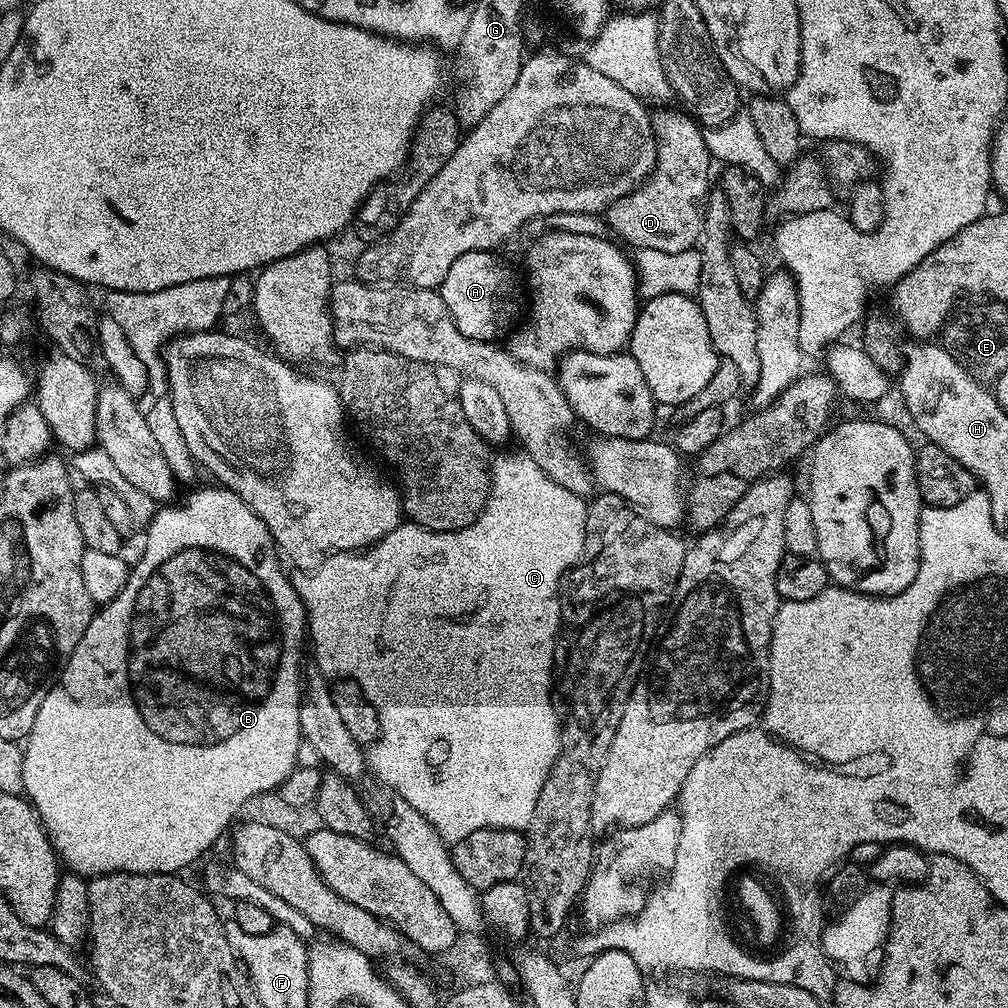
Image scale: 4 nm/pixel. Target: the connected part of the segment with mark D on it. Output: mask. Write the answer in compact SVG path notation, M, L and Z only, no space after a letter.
M680 112L651 113L656 135L656 161L652 172L635 192L608 207L606 219L613 232L611 235L625 245L632 244L633 249L678 254L687 248L696 248L700 239L704 207L714 184L714 161L708 153L701 125L691 115Z

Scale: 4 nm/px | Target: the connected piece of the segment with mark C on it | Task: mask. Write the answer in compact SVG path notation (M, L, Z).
M516 452L495 457L492 464L492 492L482 514L470 526L459 528L457 532L431 532L417 524L402 522L371 548L326 558L328 568L315 568L312 571L314 578L310 578L310 572L296 570L291 573L294 590L304 601L304 610L308 614L307 635L316 636L315 667L329 678L356 681L378 714L380 737L367 749L367 771L376 775L378 783L396 792L392 794L418 810L418 814L422 814L426 822L434 826L436 833L449 846L462 842L466 834L474 834L474 830L483 828L527 829L530 821L536 818L534 806L538 806L538 794L542 794L544 771L552 764L551 755L558 742L556 736L512 736L512 728L528 728L528 720L512 720L512 672L528 672L528 664L544 664L544 670L554 670L562 627L560 590L566 573L586 552L588 504L585 497L562 490L554 478L542 474L542 470L538 470L538 462Z

